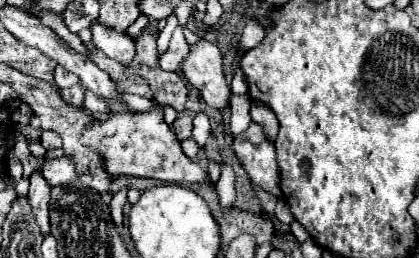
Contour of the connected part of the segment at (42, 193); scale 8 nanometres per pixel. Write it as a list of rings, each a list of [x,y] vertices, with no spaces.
[[[34,171],[30,175],[28,197],[32,203],[32,213],[40,223],[42,233],[48,233],[50,229],[50,193],[52,193],[52,185],[44,179],[42,171]]]

